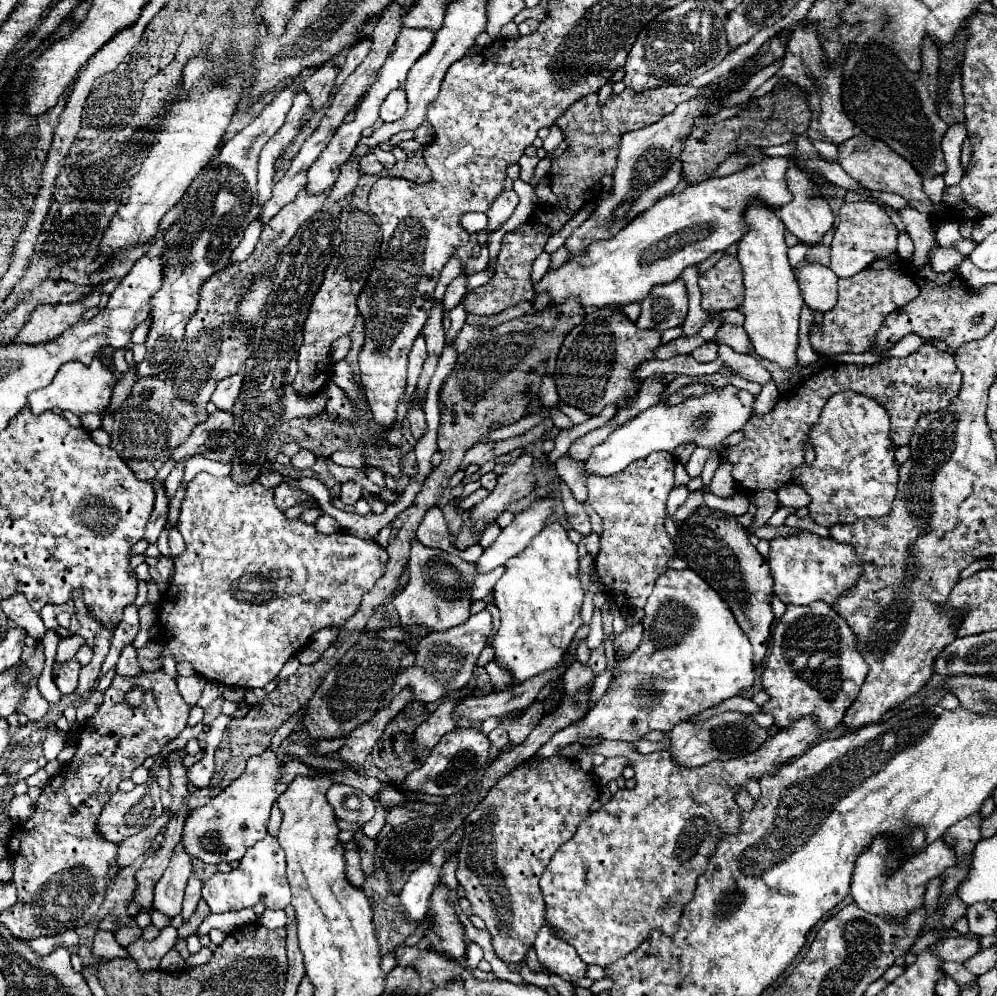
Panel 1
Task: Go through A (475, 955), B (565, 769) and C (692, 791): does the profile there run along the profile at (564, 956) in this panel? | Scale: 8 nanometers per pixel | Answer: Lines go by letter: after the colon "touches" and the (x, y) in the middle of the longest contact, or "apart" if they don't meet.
A: apart
B: touches (536, 934)
C: touches (568, 942)

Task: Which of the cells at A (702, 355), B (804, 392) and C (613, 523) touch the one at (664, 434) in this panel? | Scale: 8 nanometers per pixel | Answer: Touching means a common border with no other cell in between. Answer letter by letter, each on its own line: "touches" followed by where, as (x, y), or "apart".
A: apart
B: touches (747, 422)
C: touches (629, 463)

